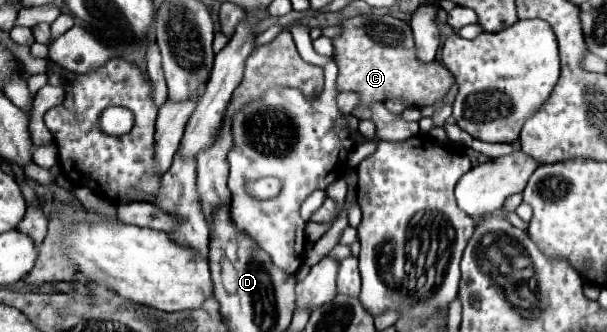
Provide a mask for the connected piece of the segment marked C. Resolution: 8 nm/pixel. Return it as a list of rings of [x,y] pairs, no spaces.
[[[355,16],[341,22],[343,34],[333,40],[335,62],[339,66],[337,86],[341,92],[359,92],[363,104],[399,98],[411,106],[431,106],[445,98],[455,84],[453,74],[439,62],[421,62],[417,58],[409,22],[385,16]]]

